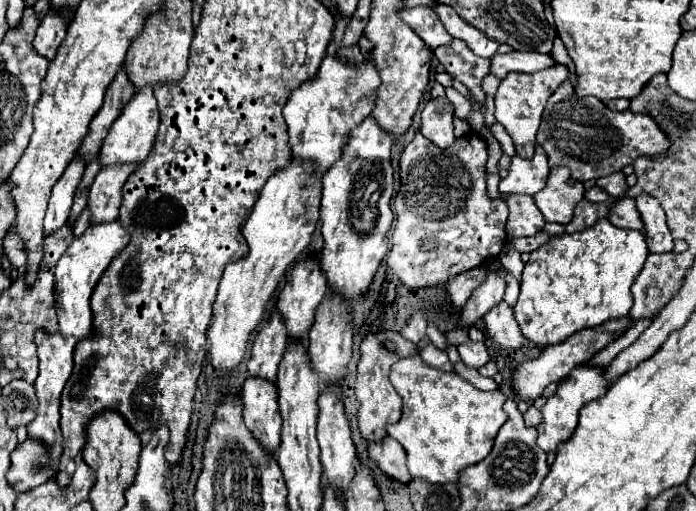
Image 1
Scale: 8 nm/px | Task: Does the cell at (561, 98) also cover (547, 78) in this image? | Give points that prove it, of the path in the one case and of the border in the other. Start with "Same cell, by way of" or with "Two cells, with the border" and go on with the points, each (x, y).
Two cells, with the border (537, 144), (537, 132), (539, 131), (541, 116), (546, 108), (548, 99), (569, 78)

